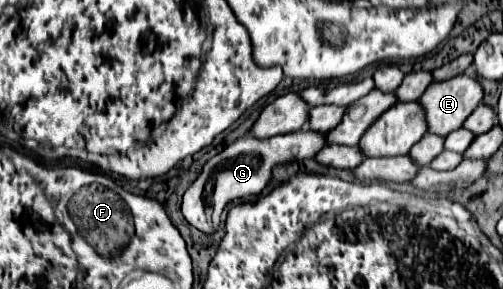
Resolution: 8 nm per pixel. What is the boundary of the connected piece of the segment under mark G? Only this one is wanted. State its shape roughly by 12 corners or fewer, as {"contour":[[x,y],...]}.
{"contour":[[323,132],[243,136],[213,156],[183,196],[211,234],[233,198],[259,194],[271,168],[315,156]]}

